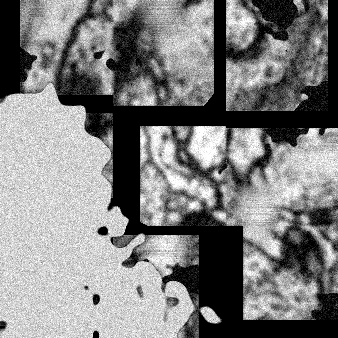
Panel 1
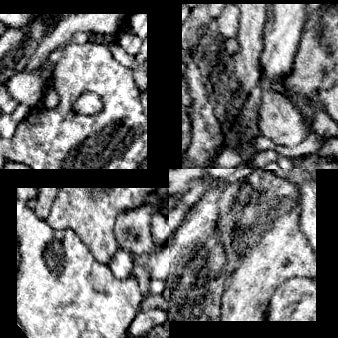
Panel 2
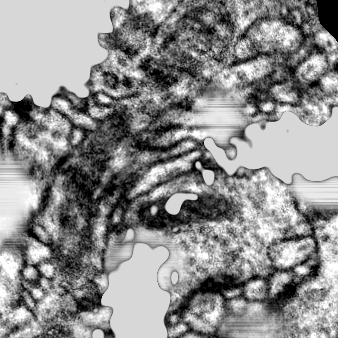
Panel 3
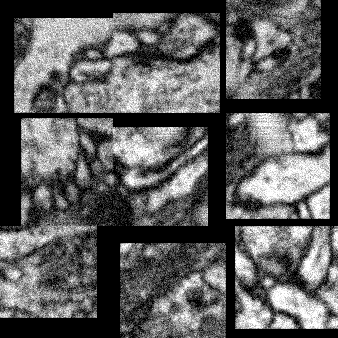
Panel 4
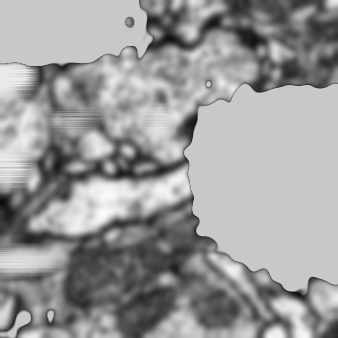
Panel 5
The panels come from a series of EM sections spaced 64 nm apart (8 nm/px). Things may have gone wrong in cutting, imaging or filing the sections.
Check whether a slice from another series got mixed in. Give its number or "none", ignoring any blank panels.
none

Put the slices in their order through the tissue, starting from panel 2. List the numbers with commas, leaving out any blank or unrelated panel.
2, 3, 4, 5, 1

